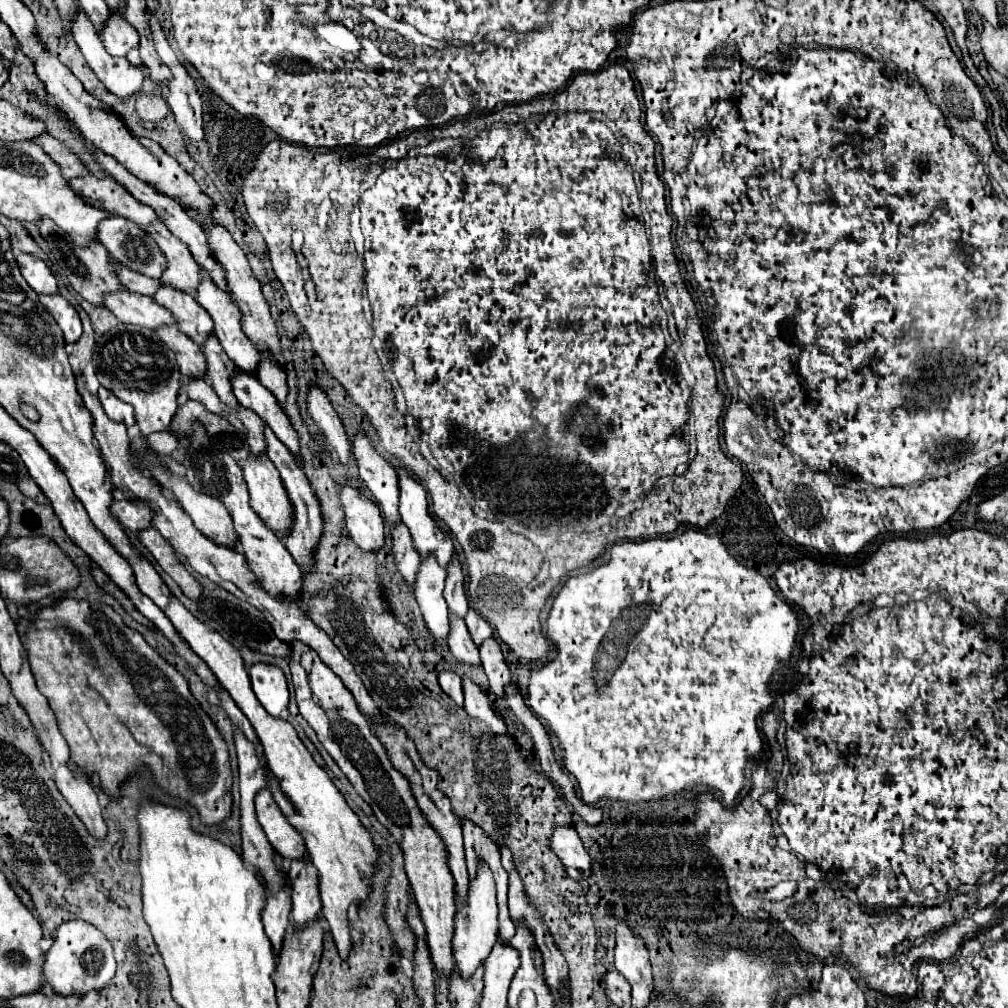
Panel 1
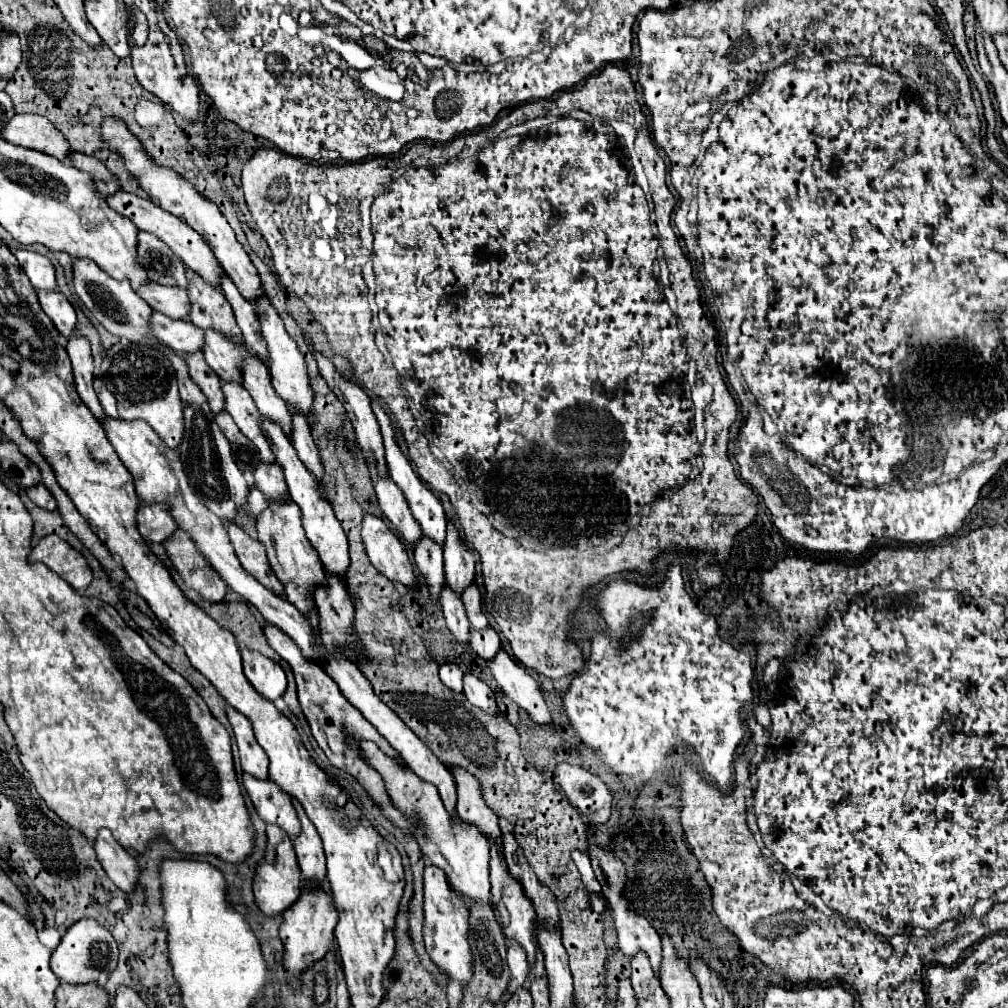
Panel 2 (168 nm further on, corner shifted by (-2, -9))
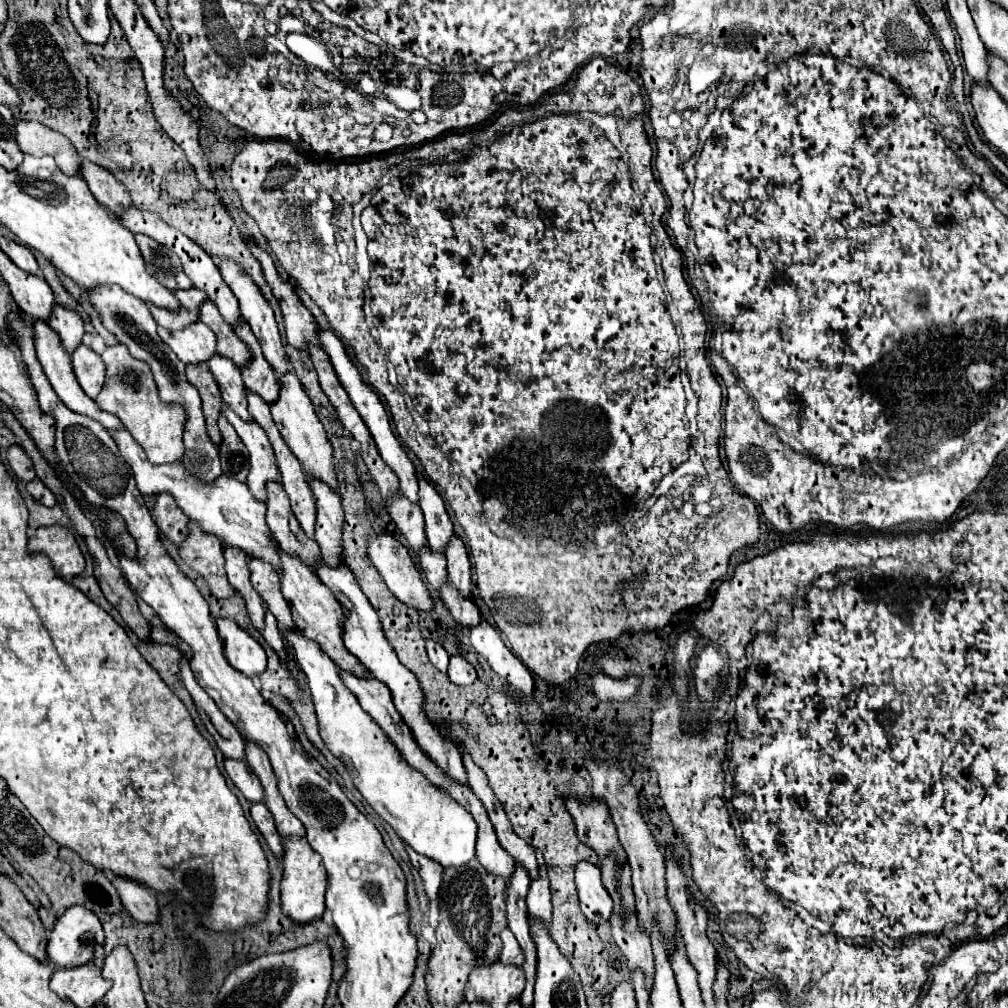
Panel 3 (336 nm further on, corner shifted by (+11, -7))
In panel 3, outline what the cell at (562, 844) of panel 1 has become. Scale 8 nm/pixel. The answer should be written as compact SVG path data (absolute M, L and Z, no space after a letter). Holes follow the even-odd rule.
M579 862L577 874L575 874L575 884L577 884L577 892L579 892L581 910L587 916L587 920L593 924L605 924L609 920L613 900L601 884L599 866L589 864L589 862Z

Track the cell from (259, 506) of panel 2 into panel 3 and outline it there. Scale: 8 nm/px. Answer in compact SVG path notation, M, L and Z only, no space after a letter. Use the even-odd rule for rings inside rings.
M129 430L109 432L109 434L113 434L113 440L123 456L123 460L131 466L139 492L143 492L143 494L169 492L171 496L175 496L175 500L183 508L183 512L191 520L197 520L203 526L203 530L221 538L223 544L243 548L251 556L257 556L259 560L273 564L273 568L277 572L281 572L281 558L277 556L277 540L273 538L273 534L265 522L265 504L257 502L251 496L247 484L243 484L231 476L225 476L225 474L221 474L213 484L201 484L201 480L197 480L197 476L193 476L191 472L185 472L181 468L181 462L175 462L173 466L149 464L149 460L145 458L145 450L137 444L137 440L133 440L133 436L129 436Z

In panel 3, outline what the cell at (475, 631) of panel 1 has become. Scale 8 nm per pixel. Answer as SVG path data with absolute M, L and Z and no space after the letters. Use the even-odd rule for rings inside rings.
M453 534L453 540L447 548L447 572L453 586L457 586L463 594L471 594L471 562L465 550L463 540Z

